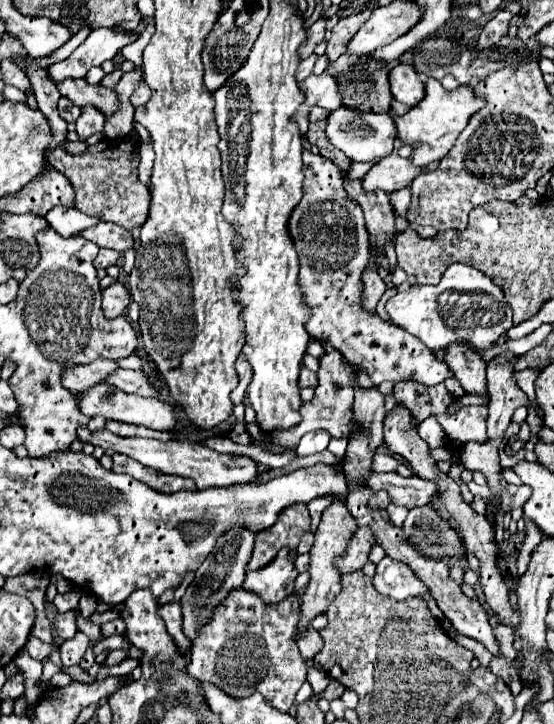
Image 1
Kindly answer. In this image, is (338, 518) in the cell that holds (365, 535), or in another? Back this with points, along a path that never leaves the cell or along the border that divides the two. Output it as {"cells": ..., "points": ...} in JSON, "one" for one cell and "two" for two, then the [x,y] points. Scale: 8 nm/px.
{"cells":"two","points":[[341,574],[335,566],[336,559],[342,558],[345,555],[349,544],[352,542],[352,537],[356,534],[359,526]]}

